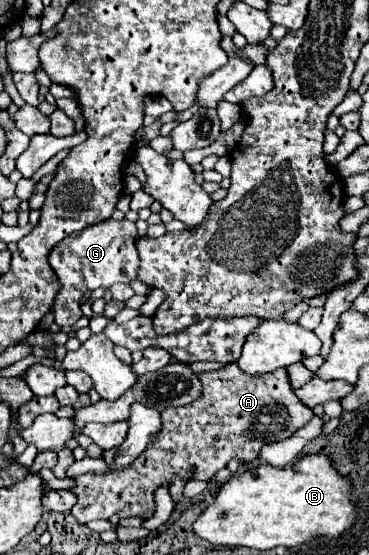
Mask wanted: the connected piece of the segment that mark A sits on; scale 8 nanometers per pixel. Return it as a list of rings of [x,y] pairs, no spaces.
[[[226,364],[220,370],[200,372],[198,378],[202,384],[202,396],[192,404],[162,410],[160,432],[128,468],[100,476],[82,474],[76,478],[78,486],[72,492],[78,502],[74,504],[72,514],[78,522],[88,524],[90,520],[110,520],[114,514],[120,518],[150,518],[154,512],[152,492],[164,482],[170,484],[174,474],[208,482],[236,456],[242,462],[252,462],[258,458],[264,444],[286,440],[298,428],[308,424],[314,416],[310,408],[328,400],[342,400],[352,392],[352,384],[348,382],[326,382],[316,376],[306,386],[292,390],[286,368],[274,370],[272,374],[250,376],[242,372],[238,364]]]

